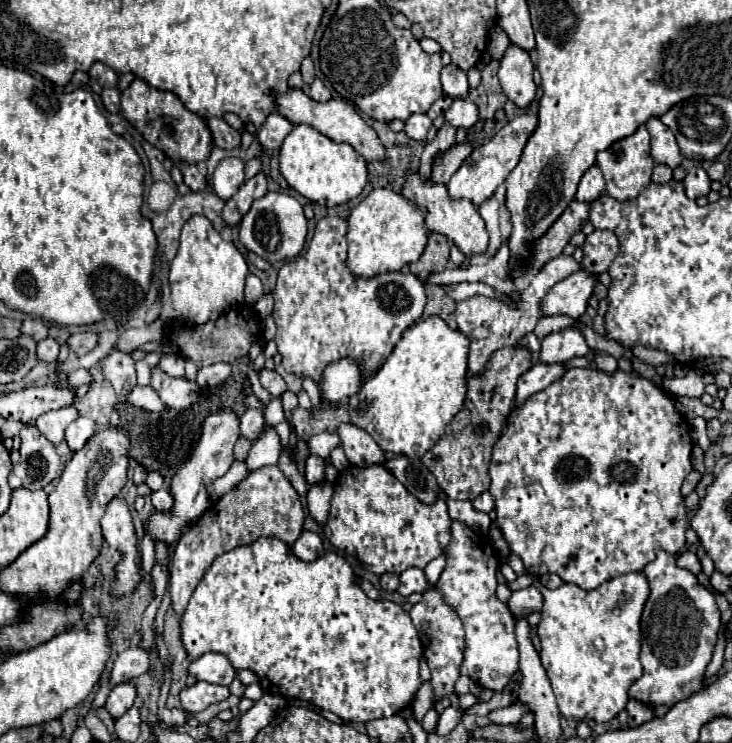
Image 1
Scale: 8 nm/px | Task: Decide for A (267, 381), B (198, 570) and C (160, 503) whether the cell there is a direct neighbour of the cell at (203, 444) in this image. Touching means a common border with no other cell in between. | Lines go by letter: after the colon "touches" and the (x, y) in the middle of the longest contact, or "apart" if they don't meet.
A: apart
B: touches (190, 525)
C: touches (171, 504)

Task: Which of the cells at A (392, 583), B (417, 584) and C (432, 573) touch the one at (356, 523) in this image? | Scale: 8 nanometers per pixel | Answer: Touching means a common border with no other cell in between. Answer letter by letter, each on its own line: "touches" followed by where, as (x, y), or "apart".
A: touches (389, 572)
B: touches (411, 567)
C: touches (431, 560)

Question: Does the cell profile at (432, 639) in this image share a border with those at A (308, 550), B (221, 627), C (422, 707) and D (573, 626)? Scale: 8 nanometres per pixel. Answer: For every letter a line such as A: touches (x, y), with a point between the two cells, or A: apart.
A: apart
B: touches (417, 633)
C: touches (432, 691)
D: apart

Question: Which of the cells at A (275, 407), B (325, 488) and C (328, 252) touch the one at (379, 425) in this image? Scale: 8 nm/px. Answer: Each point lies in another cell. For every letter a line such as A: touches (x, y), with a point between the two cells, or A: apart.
A: apart
B: apart
C: touches (393, 348)

